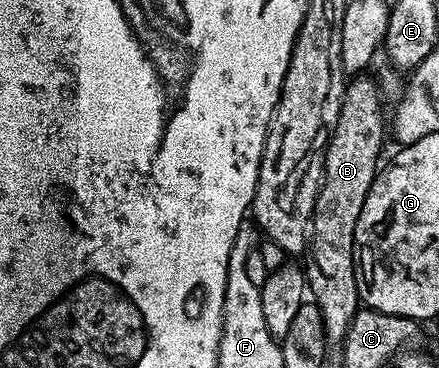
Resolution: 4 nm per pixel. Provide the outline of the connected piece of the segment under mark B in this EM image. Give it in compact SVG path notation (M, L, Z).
M355 76L346 83L343 91L341 112L337 116L337 124L327 141L327 155L323 161L323 184L315 201L315 211L311 217L309 231L309 249L306 251L305 273L310 297L318 306L325 320L325 336L331 348L342 347L345 336L349 332L349 324L353 316L361 309L359 297L359 280L357 277L357 251L355 249L355 233L357 220L361 216L361 208L365 208L365 196L373 184L375 175L381 169L379 153L383 150L383 130L385 134L385 116L383 120L383 98L379 95L379 86L368 76Z

